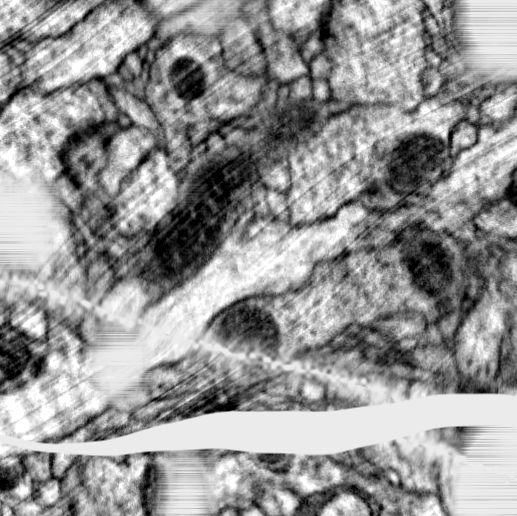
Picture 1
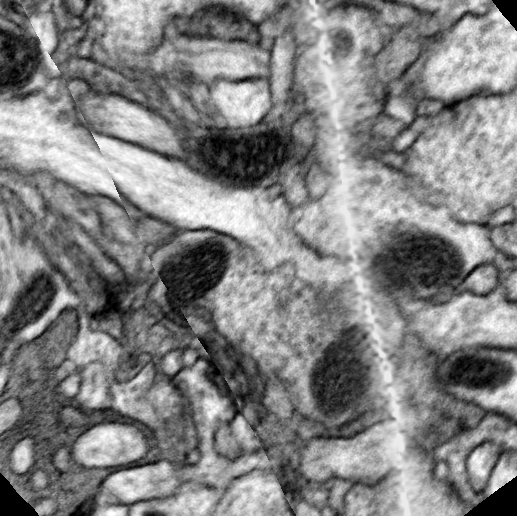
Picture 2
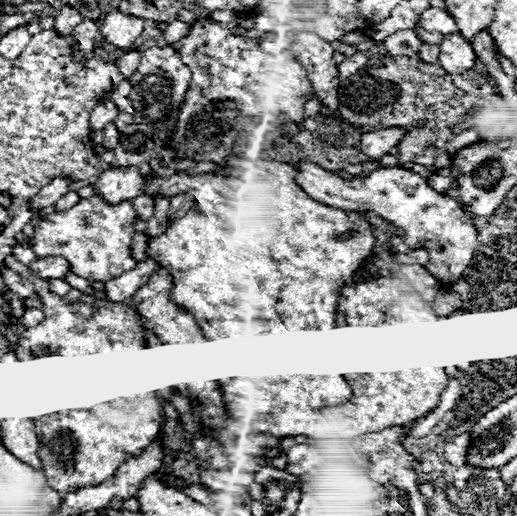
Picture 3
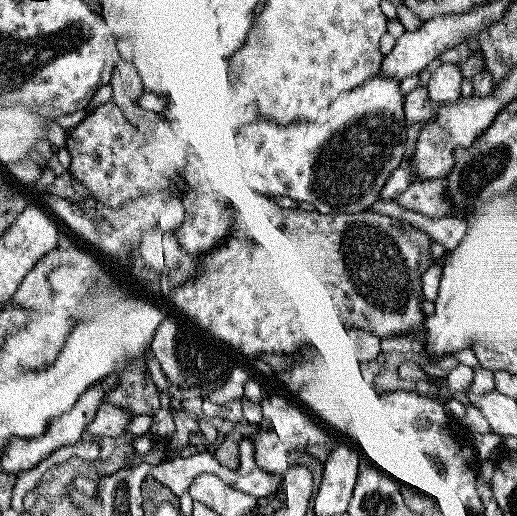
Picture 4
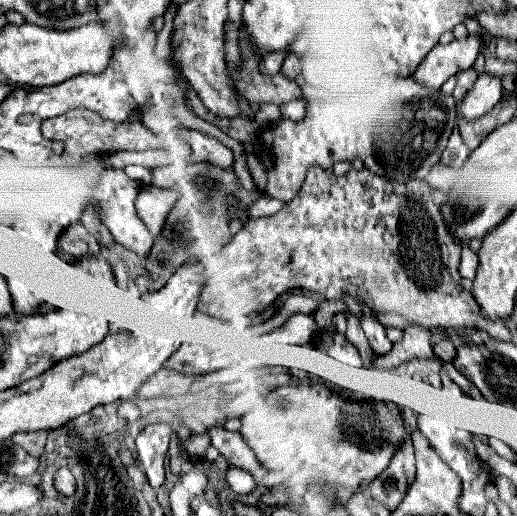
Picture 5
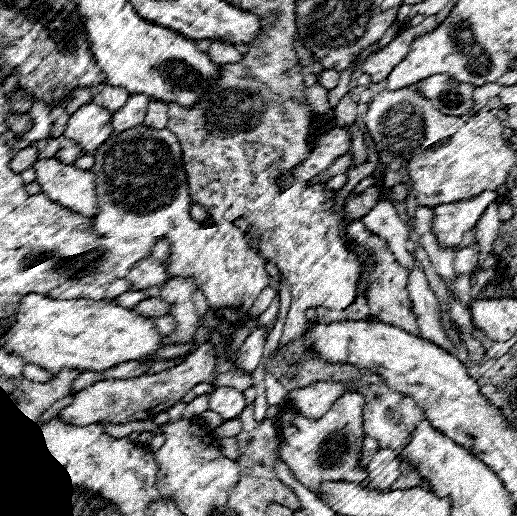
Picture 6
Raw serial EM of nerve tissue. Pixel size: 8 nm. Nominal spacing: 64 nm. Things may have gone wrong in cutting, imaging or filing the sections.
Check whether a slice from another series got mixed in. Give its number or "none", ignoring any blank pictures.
3

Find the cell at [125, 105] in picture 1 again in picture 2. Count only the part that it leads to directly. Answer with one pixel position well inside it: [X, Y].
[282, 58]

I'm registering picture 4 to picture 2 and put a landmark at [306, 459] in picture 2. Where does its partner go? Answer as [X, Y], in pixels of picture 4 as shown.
[423, 364]

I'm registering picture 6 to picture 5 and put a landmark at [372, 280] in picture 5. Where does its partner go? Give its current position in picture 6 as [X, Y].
[287, 160]

